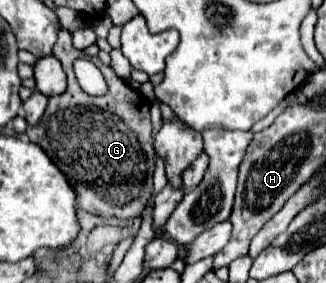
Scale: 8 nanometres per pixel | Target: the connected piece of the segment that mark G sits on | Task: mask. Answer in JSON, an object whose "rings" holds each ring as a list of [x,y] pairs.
{"rings":[[[63,31],[57,35],[53,45],[53,55],[61,61],[67,73],[67,91],[63,95],[49,97],[49,105],[35,127],[27,129],[27,137],[37,143],[47,157],[57,165],[57,169],[69,179],[69,185],[77,193],[77,207],[91,215],[99,217],[135,217],[141,215],[147,201],[153,195],[153,137],[151,137],[151,119],[149,107],[151,101],[141,93],[133,91],[121,77],[113,73],[111,67],[103,65],[99,57],[91,57],[93,63],[99,65],[105,81],[109,83],[109,91],[103,97],[91,97],[81,91],[75,75],[73,61],[79,57],[87,57],[83,51],[73,47],[71,33]]]}

